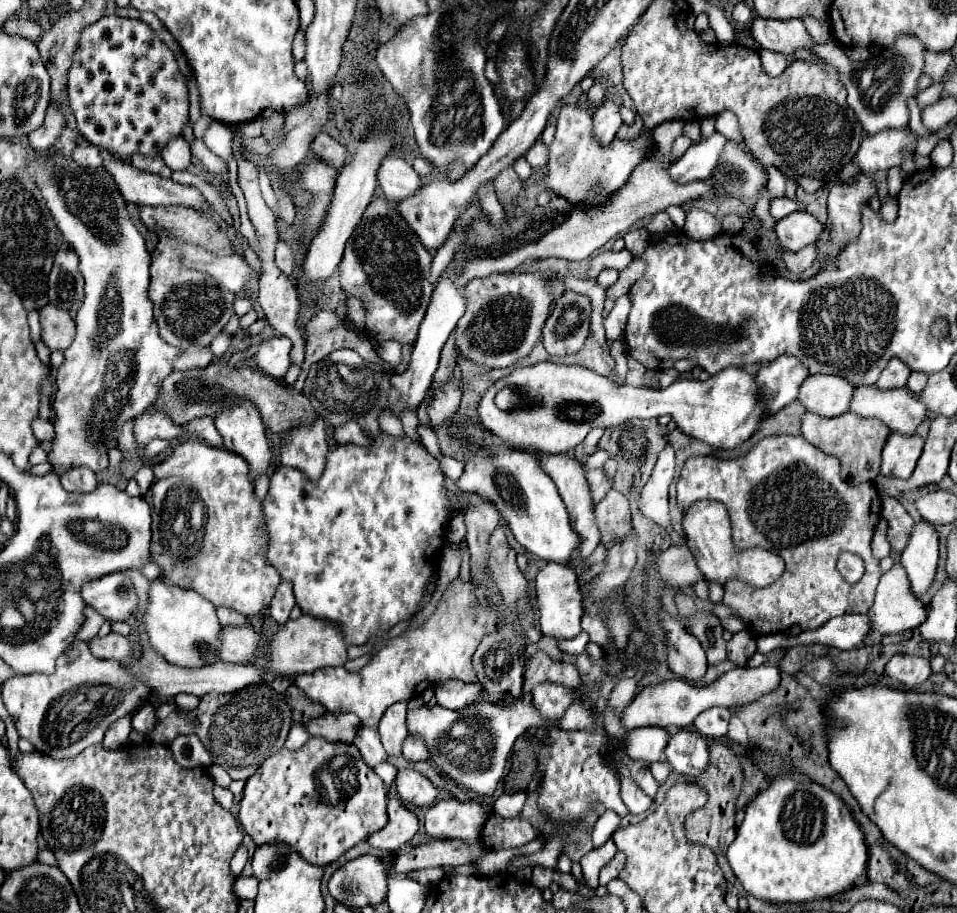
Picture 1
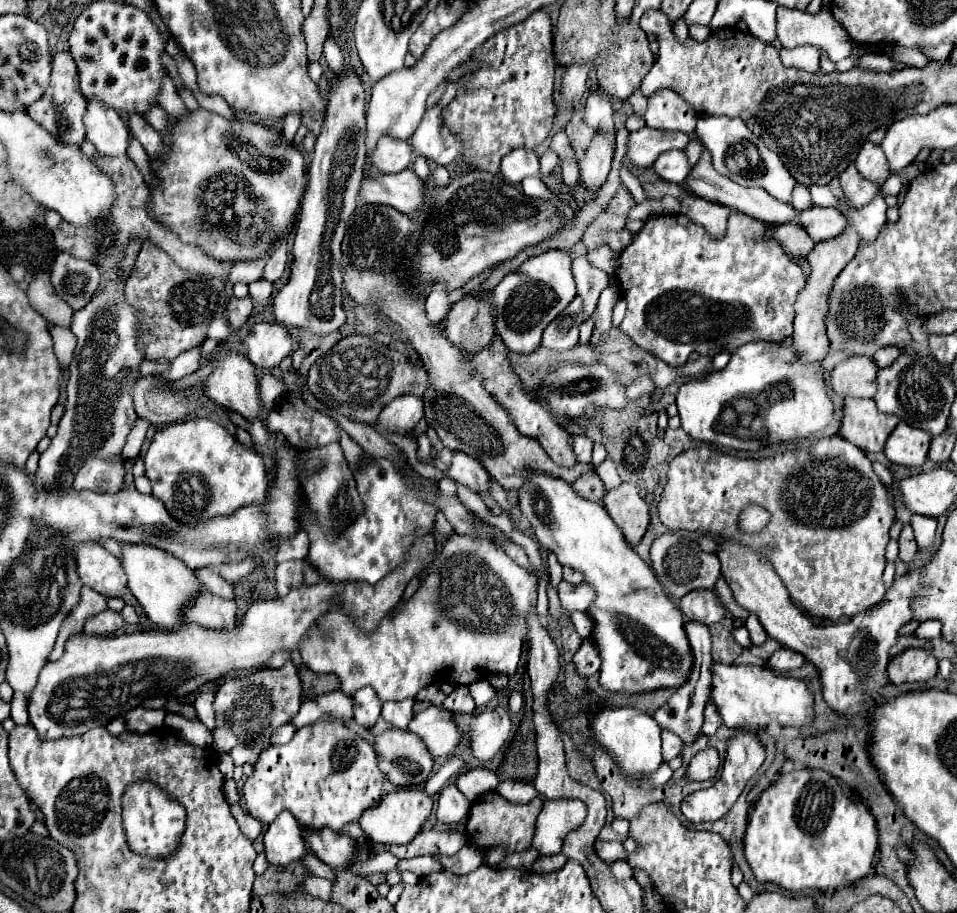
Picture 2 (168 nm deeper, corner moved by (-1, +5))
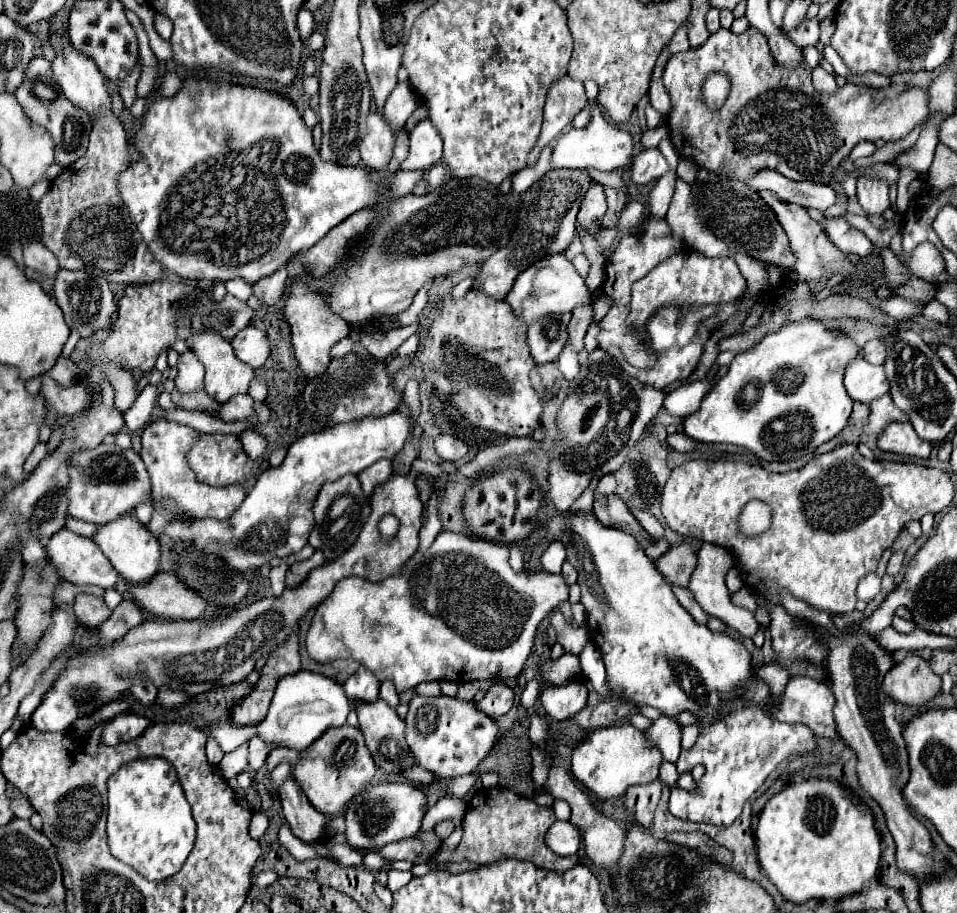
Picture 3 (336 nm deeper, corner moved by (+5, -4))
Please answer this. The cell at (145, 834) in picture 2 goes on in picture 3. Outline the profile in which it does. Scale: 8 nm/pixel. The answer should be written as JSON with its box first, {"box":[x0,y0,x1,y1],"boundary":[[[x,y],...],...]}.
{"box":[108,757,196,881],"boundary":[[[148,757],[120,767],[108,779],[108,803],[108,847],[116,859],[132,865],[148,881],[164,881],[180,871],[194,845],[196,823],[170,761]]]}

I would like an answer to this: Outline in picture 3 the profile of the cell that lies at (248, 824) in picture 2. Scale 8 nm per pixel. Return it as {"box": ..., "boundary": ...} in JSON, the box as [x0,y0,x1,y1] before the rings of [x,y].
{"box":[250,811,268,839],"boundary":[[[260,811],[260,813],[254,815],[254,819],[250,823],[250,835],[254,835],[256,839],[260,839],[266,833],[266,829],[268,829],[268,817]]]}

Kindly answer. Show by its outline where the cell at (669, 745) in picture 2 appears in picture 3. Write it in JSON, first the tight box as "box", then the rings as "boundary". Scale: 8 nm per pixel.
{"box":[644,715,682,763],"boundary":[[[660,715],[658,719],[652,721],[650,729],[644,731],[644,735],[654,743],[656,749],[660,749],[666,761],[670,763],[678,761],[682,747],[680,747],[680,725],[674,717]]]}

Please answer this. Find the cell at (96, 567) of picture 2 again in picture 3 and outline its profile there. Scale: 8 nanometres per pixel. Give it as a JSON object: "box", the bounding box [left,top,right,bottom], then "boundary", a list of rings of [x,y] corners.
{"box":[44,527,118,589],"boundary":[[[62,527],[56,535],[50,537],[44,551],[64,581],[70,581],[74,585],[98,585],[102,589],[112,589],[118,581],[118,573],[114,571],[106,555],[100,551],[100,547],[94,543],[94,539],[78,535],[66,527]]]}

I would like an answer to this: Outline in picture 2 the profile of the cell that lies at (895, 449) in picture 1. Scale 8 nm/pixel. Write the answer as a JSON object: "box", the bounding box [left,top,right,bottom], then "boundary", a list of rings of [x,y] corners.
{"box":[884,422,932,468],"boundary":[[[900,422],[888,438],[884,454],[892,464],[900,464],[904,468],[918,468],[926,462],[930,438],[932,436],[926,430],[912,428],[906,422]]]}

